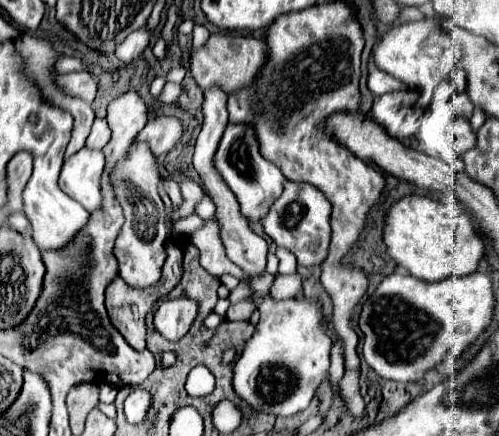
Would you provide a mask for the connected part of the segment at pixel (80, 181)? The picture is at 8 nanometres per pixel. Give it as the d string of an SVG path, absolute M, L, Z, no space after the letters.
M82 148L68 158L60 172L60 188L74 200L78 200L88 212L102 208L100 178L106 166L106 158L100 150Z

